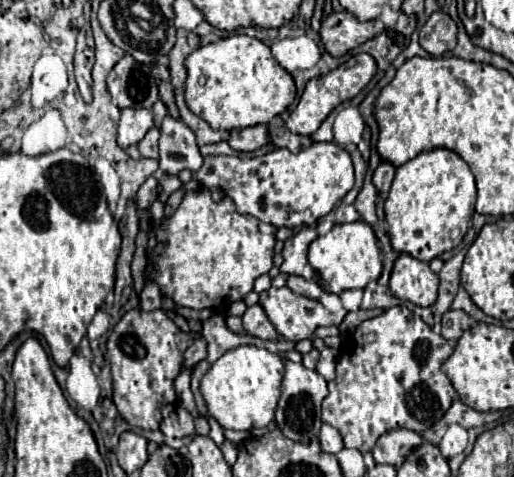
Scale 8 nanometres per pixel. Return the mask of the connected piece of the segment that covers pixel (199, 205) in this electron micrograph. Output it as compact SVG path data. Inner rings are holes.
M206 187L190 189L186 191L180 207L176 213L162 223L162 227L156 233L158 245L154 249L154 259L160 267L160 271L154 271L152 263L148 261L146 271L152 273L154 281L160 285L160 291L170 297L174 303L190 307L190 309L208 309L216 303L234 303L246 297L246 293L252 291L254 279L268 273L272 269L272 257L274 257L274 243L276 243L276 227L270 223L262 223L252 215L240 215L230 203L230 199L222 197L222 201L214 201L210 191ZM166 239L168 247L162 249L160 241Z

